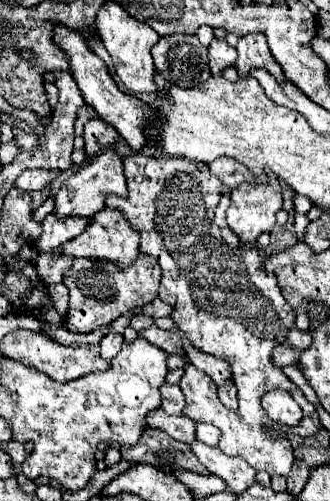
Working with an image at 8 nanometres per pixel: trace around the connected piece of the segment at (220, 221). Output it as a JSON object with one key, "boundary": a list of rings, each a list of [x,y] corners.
{"boundary":[[[222,195],[218,207],[216,207],[216,217],[214,217],[214,223],[218,227],[226,227],[226,209],[230,205],[230,195]]]}

